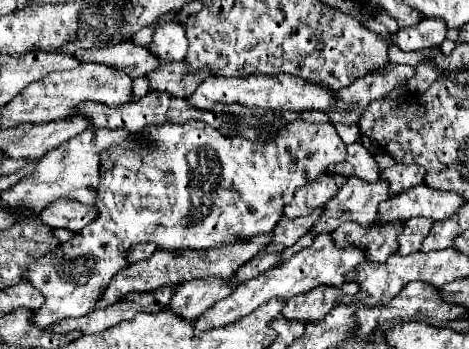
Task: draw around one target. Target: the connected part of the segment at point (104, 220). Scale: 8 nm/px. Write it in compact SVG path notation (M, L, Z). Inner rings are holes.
M166 122L142 130L140 138L152 146L148 154L122 148L102 152L98 218L82 228L74 240L30 264L26 278L46 298L32 318L40 328L92 312L106 284L128 266L126 256L132 244L156 242L158 248L166 250L208 250L240 238L268 234L278 224L296 188L316 180L330 164L346 158L346 144L330 122L290 122L278 138L262 146L244 138L226 138L204 122ZM190 148L212 148L212 152L202 156L204 160L194 160Z

